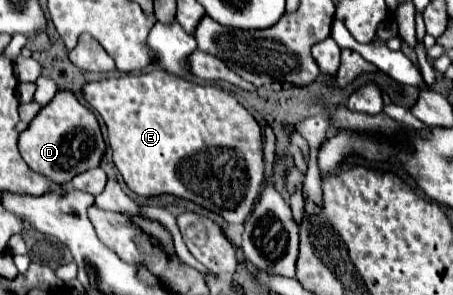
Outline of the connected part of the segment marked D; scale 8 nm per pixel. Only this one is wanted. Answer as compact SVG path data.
M58 92L54 100L44 106L30 126L20 134L18 150L34 172L46 176L54 184L68 184L76 174L100 164L106 144L94 114L82 106L72 92Z

